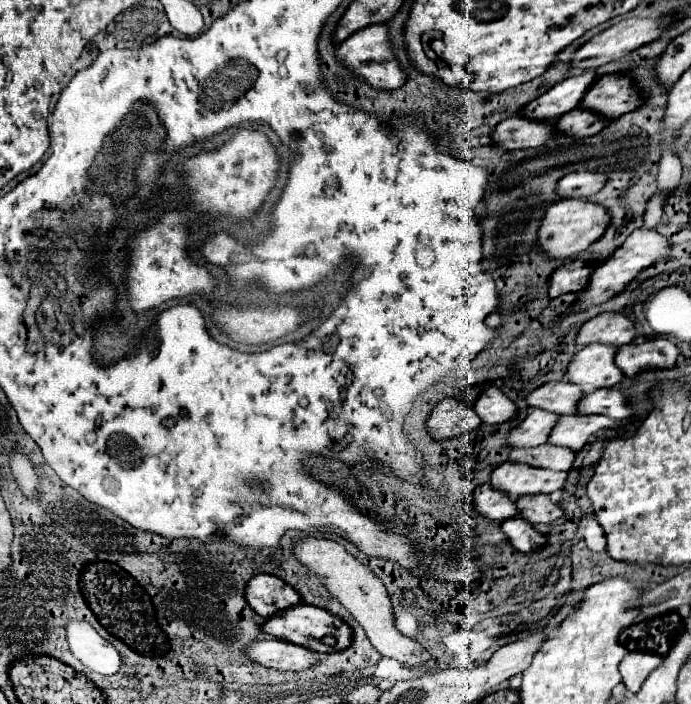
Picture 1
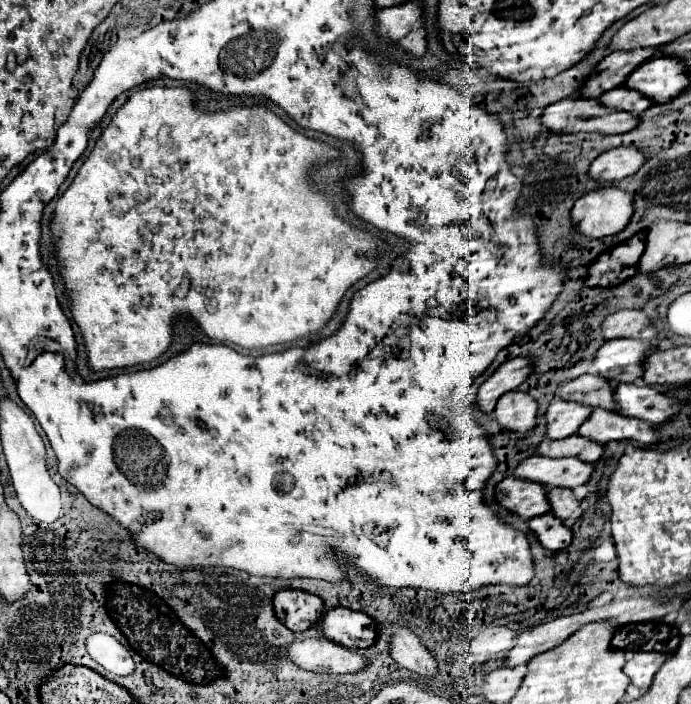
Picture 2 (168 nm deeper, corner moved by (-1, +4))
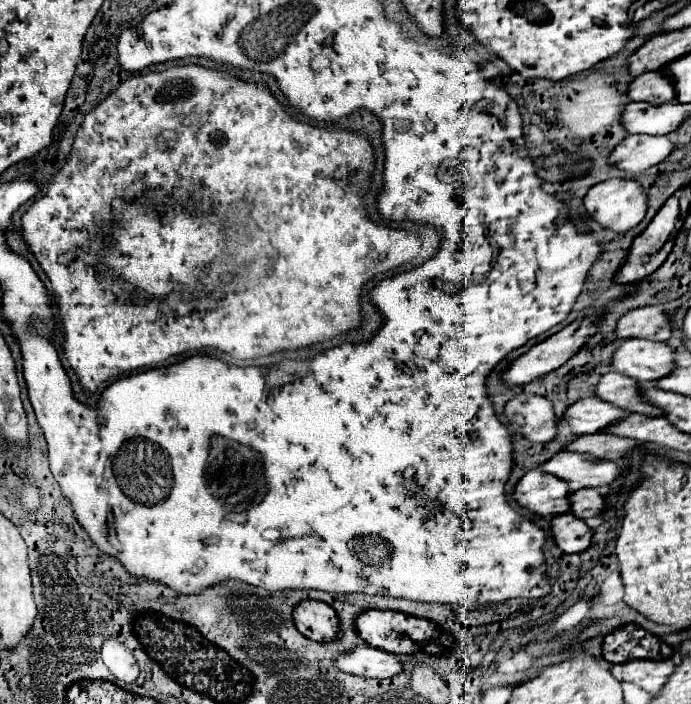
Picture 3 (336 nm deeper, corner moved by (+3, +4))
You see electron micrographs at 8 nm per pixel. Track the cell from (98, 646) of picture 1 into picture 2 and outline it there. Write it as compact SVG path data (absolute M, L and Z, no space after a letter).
M92 634L86 642L86 648L100 666L116 676L128 676L136 668L130 652L114 636Z

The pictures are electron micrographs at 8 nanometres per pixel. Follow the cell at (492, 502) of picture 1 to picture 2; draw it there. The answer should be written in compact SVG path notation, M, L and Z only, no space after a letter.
M512 476L504 478L496 486L496 498L504 508L522 516L524 520L532 520L536 516L550 512L548 490L532 480Z

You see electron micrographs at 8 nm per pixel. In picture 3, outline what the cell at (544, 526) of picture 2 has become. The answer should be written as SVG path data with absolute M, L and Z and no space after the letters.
M558 514L550 520L550 530L556 546L566 554L578 554L590 546L592 528L572 514Z

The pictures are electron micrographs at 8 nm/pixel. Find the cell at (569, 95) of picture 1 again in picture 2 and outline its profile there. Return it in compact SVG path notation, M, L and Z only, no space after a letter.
M634 48L632 52L612 52L608 54L598 72L594 72L590 76L590 80L584 84L582 94L586 98L598 98L600 94L618 88L624 84L628 72L632 72L632 68L636 68L636 64L642 64L644 60L656 58L660 52L660 48Z

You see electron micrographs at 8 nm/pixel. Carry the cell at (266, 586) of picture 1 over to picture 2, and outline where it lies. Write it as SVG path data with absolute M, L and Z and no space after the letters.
M280 590L274 596L276 616L294 632L310 630L326 612L324 602L304 590Z

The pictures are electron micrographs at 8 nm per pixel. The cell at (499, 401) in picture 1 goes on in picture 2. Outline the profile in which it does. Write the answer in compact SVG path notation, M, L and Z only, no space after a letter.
M512 390L504 394L494 410L496 420L512 430L512 432L528 432L536 428L536 414L538 414L538 404L536 400L520 390Z

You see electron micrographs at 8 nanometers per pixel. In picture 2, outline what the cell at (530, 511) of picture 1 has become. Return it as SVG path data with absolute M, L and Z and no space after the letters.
M552 488L548 492L548 500L552 504L552 514L556 514L560 520L578 520L584 514L580 500L568 488Z

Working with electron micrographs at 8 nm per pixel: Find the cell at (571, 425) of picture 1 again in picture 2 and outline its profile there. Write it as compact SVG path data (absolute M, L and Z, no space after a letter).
M594 408L592 416L580 426L578 434L600 444L610 440L638 440L640 444L650 446L662 440L656 432L656 426L648 424L646 420L636 420L604 408Z

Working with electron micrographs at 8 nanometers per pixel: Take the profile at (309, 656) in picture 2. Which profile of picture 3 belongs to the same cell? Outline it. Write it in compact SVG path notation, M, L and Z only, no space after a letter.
M356 646L348 652L340 652L334 658L334 666L342 672L368 678L392 678L402 670L398 656L372 646Z

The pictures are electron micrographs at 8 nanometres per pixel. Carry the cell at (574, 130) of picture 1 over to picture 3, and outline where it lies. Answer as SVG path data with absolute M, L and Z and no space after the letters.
M644 72L638 78L634 78L628 86L626 96L632 102L648 102L648 104L664 104L672 102L672 84L666 76L660 76L660 72Z

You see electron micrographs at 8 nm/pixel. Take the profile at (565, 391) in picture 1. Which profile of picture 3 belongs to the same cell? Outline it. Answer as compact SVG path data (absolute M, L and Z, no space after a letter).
M608 372L600 378L600 382L594 386L594 396L598 396L604 402L610 402L612 406L618 406L626 412L638 412L644 416L660 416L656 408L650 404L644 404L640 400L640 392L636 392L636 384L632 378L616 372Z

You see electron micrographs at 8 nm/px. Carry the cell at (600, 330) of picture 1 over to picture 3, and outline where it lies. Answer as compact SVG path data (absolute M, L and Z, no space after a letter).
M644 306L636 310L628 310L616 324L616 336L618 338L650 338L654 340L656 334L666 334L668 338L670 324L668 316L662 306Z

